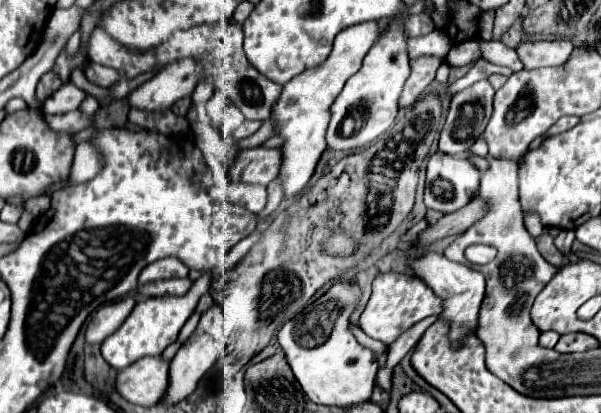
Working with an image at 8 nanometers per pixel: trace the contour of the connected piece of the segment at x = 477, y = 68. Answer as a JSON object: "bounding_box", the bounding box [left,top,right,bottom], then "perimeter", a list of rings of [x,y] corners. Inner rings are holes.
{"bounding_box":[447,59,513,94],"perimeter":[[[484,59],[478,60],[466,75],[449,86],[447,93],[455,94],[480,80],[487,79],[493,74],[501,74],[510,77],[513,72],[507,67],[492,64]]]}

